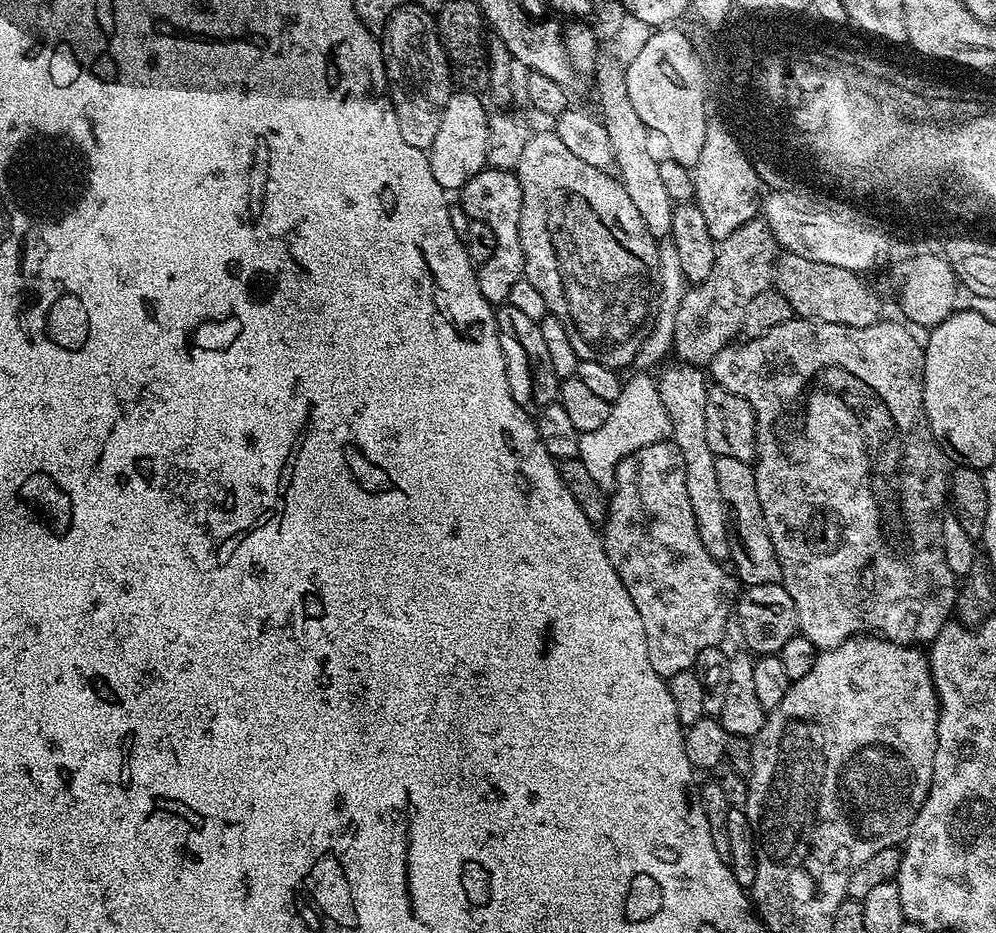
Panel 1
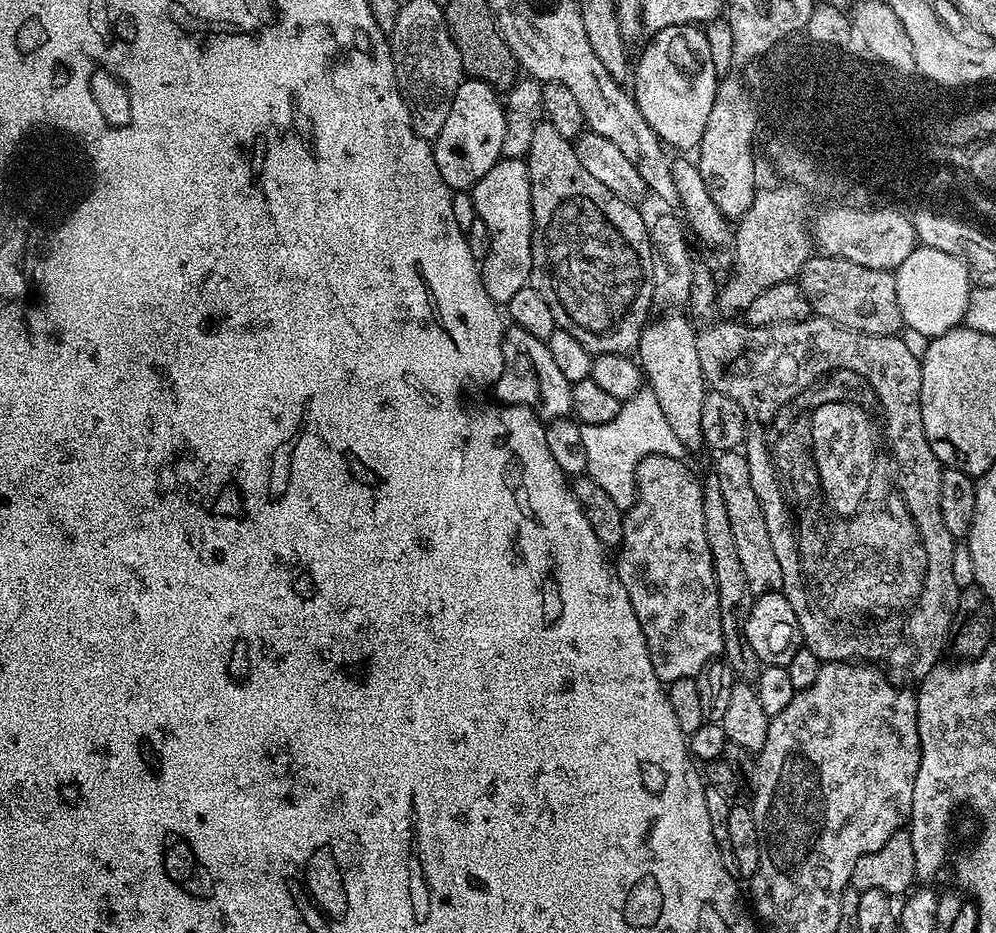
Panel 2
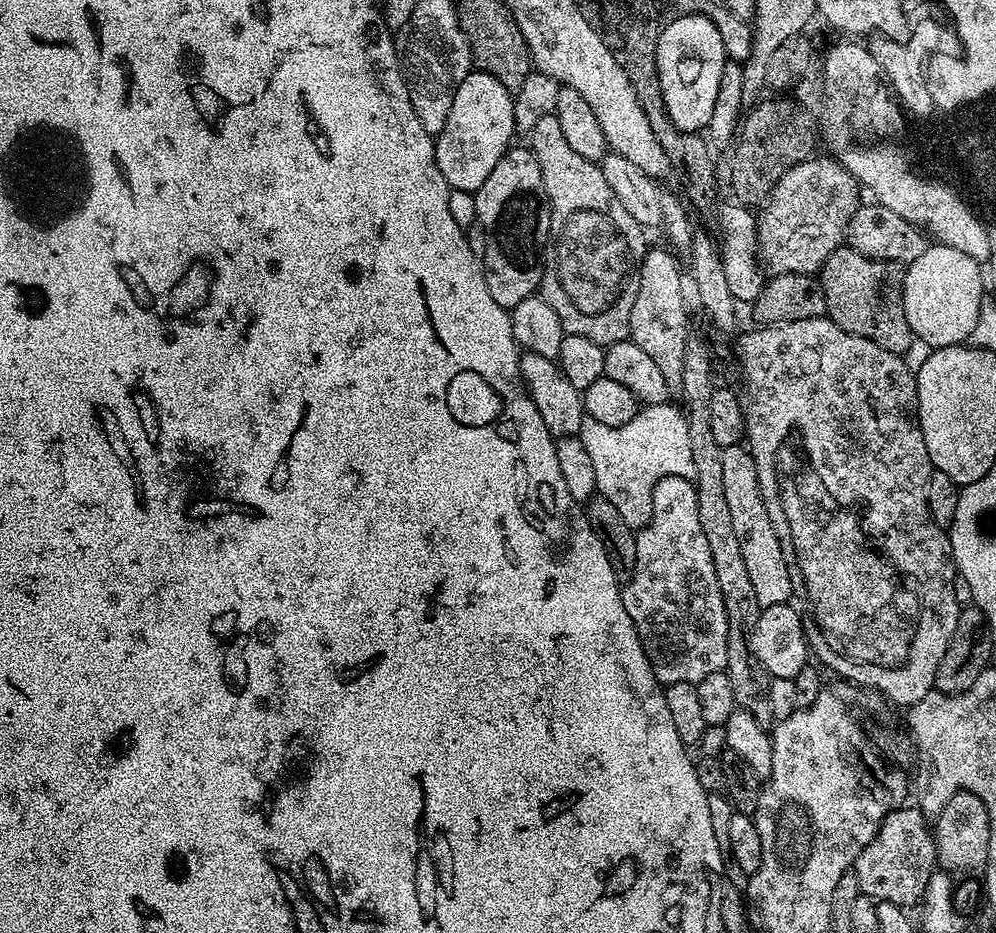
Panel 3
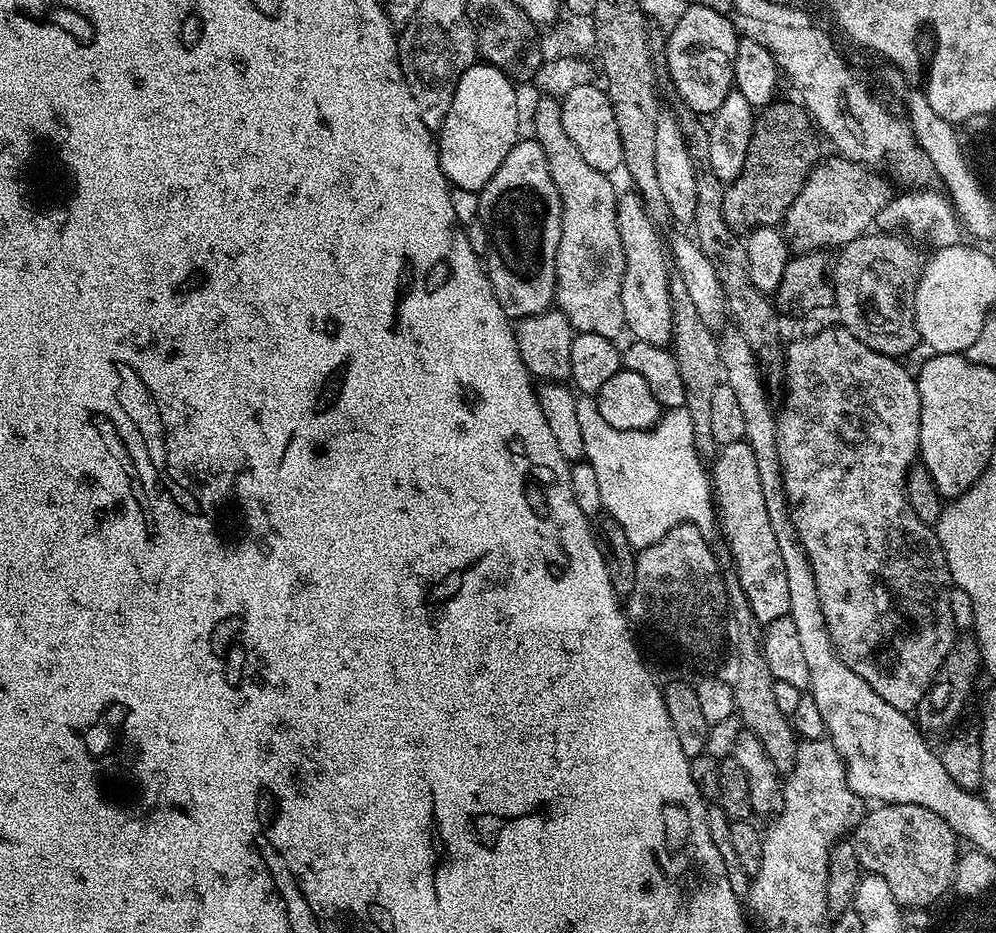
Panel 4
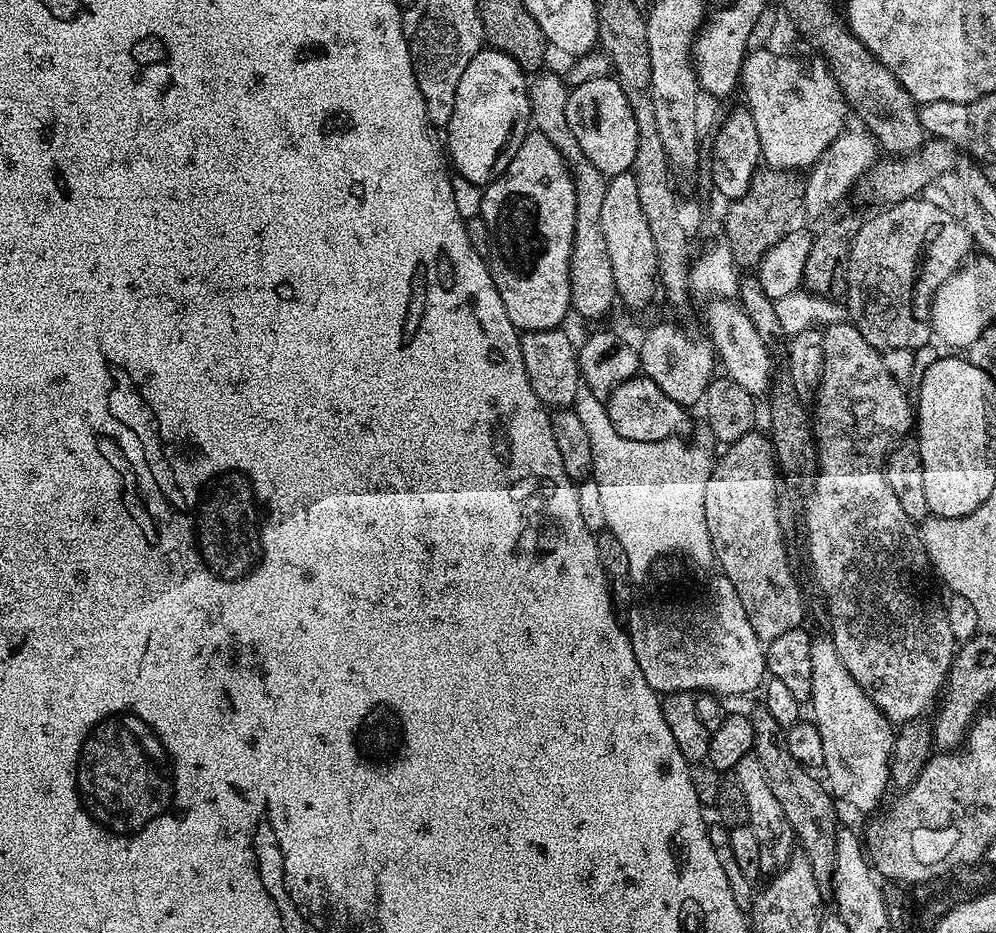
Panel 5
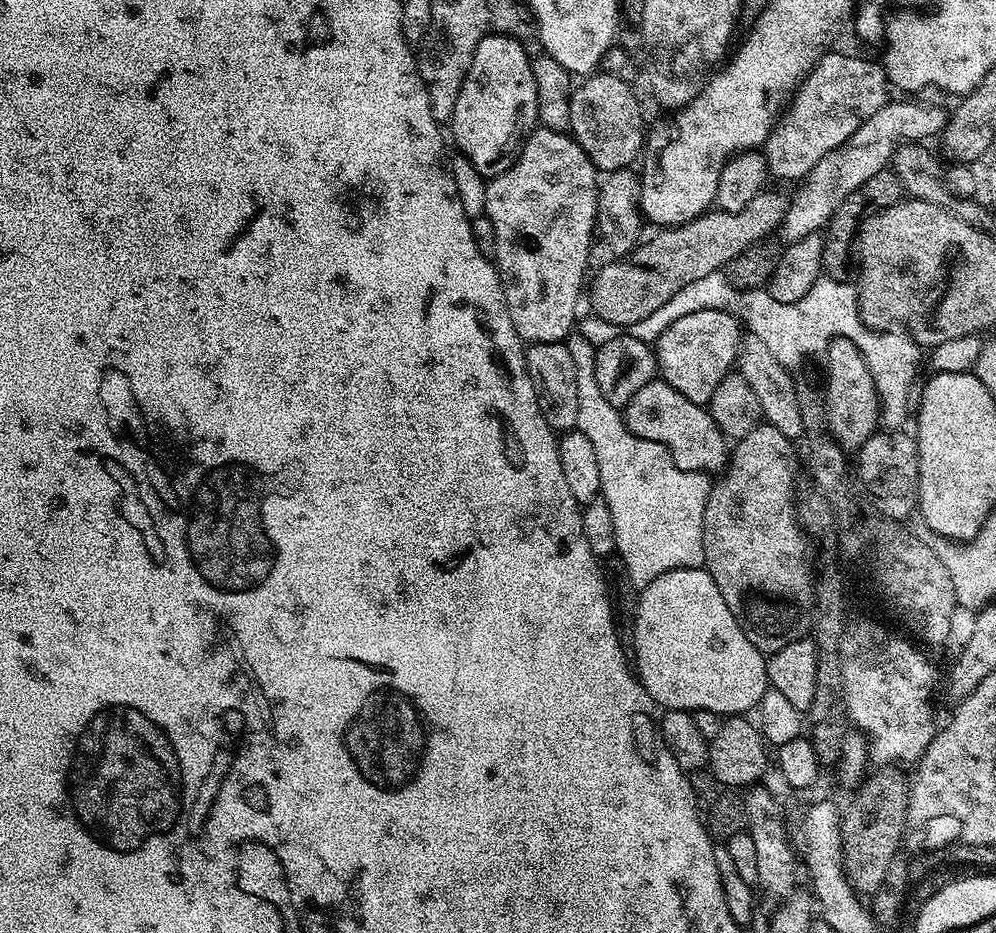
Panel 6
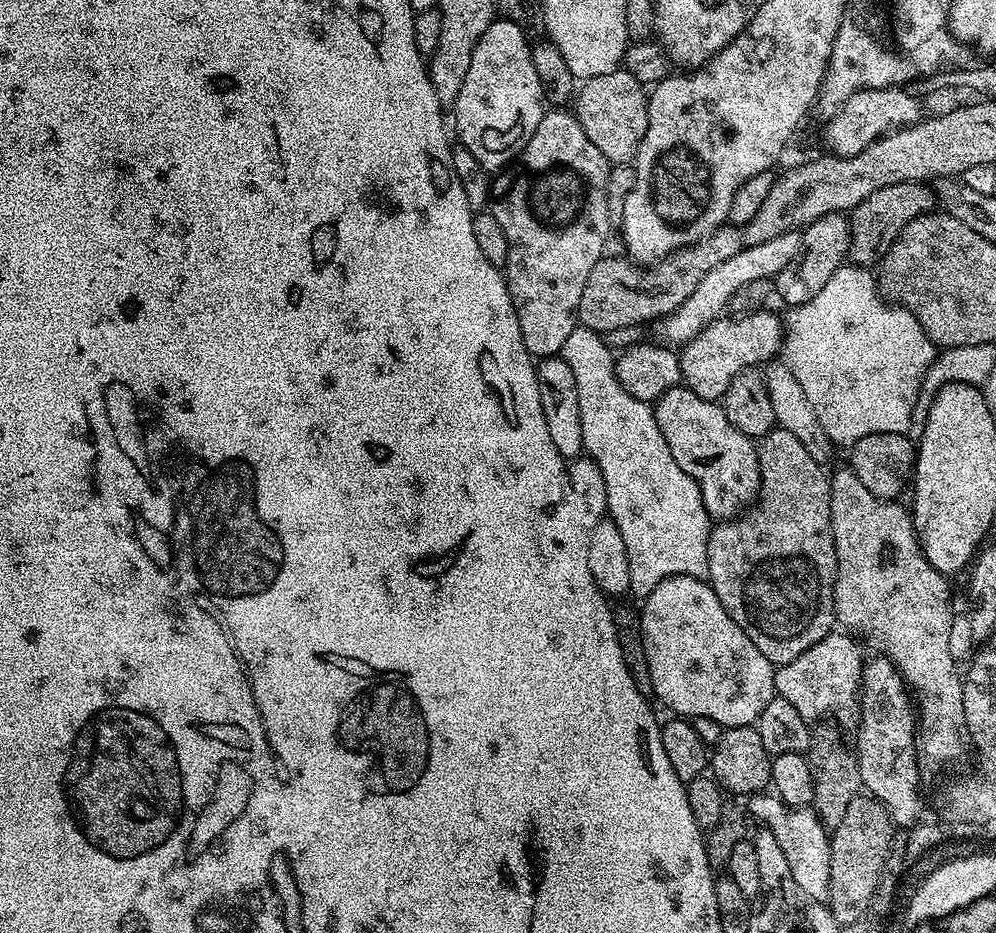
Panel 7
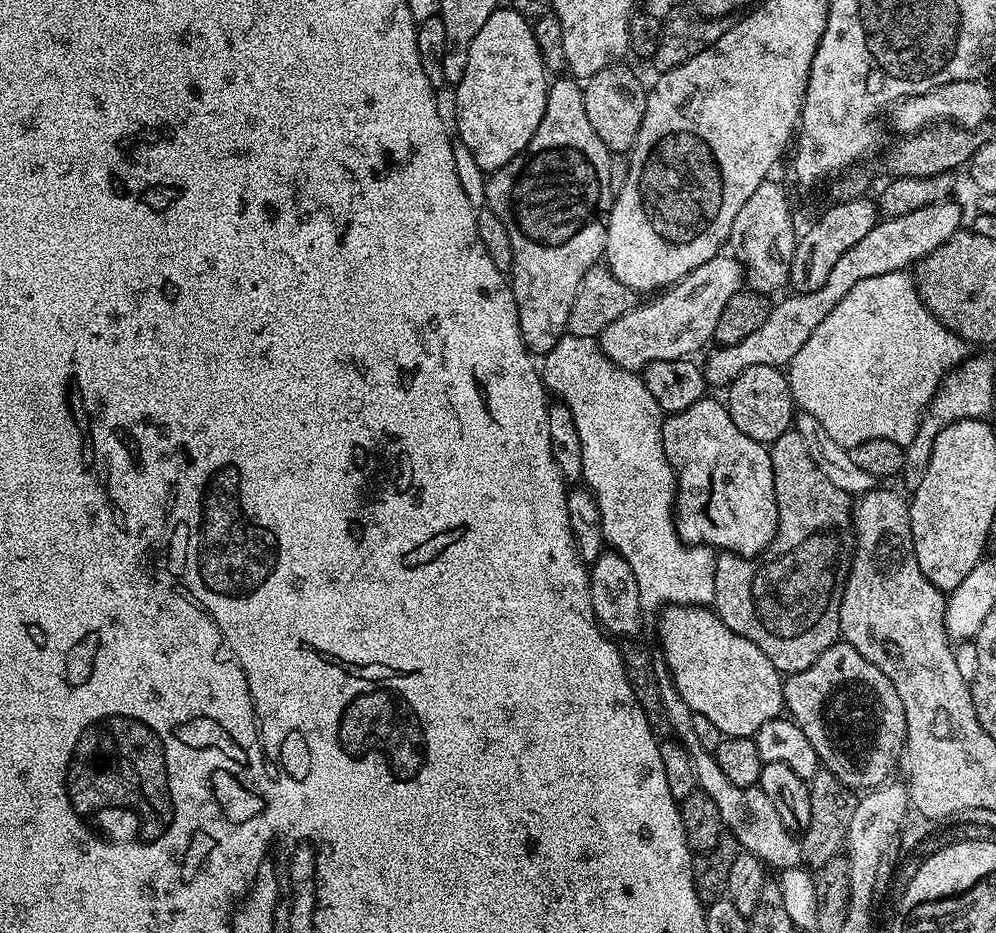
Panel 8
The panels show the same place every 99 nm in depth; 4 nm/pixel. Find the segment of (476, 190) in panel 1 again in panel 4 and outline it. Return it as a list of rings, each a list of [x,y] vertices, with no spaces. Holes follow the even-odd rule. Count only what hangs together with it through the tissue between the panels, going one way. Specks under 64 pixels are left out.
[[[534,138],[517,139],[516,145],[510,150],[510,154],[506,154],[506,158],[502,158],[502,166],[498,166],[498,170],[494,170],[494,178],[490,178],[490,182],[486,182],[486,186],[480,192],[480,214],[479,223],[486,226],[488,231],[488,254],[486,257],[486,267],[488,269],[488,277],[492,283],[494,294],[498,298],[498,302],[502,306],[502,310],[506,310],[508,319],[513,322],[519,322],[522,318],[533,316],[539,312],[549,311],[553,307],[556,298],[556,259],[558,258],[558,242],[562,238],[562,202],[558,194],[558,186],[554,186],[554,178],[550,178],[550,162],[546,162],[546,154],[542,154],[542,146],[538,146],[538,142]]]

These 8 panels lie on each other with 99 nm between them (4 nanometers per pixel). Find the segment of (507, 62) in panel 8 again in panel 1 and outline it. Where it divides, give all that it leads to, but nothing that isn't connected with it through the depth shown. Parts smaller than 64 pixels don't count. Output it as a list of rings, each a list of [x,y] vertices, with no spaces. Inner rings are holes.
[[[453,91],[446,110],[442,110],[442,123],[431,148],[427,149],[430,170],[438,178],[438,186],[445,190],[463,188],[474,174],[486,167],[486,134],[488,133],[489,109],[484,109],[481,97],[474,92]]]

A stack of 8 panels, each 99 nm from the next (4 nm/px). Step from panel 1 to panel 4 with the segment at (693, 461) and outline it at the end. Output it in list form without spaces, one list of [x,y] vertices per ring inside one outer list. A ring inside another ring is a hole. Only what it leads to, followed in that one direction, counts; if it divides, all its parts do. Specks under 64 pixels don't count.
[[[621,191],[616,201],[616,214],[620,221],[620,237],[626,254],[626,270],[622,282],[622,314],[624,327],[638,340],[661,346],[671,345],[672,342],[672,307],[670,306],[670,256],[666,251],[665,241],[660,241],[661,229],[652,223],[644,207],[643,200],[635,191]]]

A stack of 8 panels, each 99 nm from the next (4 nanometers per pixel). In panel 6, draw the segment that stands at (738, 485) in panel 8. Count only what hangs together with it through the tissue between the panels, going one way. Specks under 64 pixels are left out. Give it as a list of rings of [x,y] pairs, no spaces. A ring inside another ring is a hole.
[[[659,378],[646,382],[622,409],[624,424],[635,436],[658,442],[672,453],[672,461],[687,472],[723,473],[730,459],[730,444],[718,430],[714,418],[703,404],[690,402]]]

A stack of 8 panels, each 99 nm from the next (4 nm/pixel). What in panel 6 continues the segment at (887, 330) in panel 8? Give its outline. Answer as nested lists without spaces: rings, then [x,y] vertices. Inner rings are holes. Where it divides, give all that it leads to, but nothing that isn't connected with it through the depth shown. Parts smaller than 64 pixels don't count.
[[[718,271],[682,286],[669,302],[654,310],[654,314],[627,325],[626,334],[652,344],[671,323],[699,310],[729,312],[751,335],[757,336],[771,352],[775,352],[778,362],[782,362],[782,366],[789,370],[796,370],[807,356],[812,356],[815,352],[823,353],[833,340],[844,336],[854,342],[854,346],[858,346],[862,358],[866,358],[866,366],[870,366],[870,374],[880,395],[881,421],[889,429],[896,430],[907,418],[908,403],[911,400],[913,403],[914,389],[917,387],[916,371],[920,368],[922,349],[903,330],[876,332],[867,328],[860,317],[856,290],[851,283],[834,280],[824,274],[814,282],[806,298],[798,298],[798,302],[787,304],[778,302],[763,287],[736,287],[723,271]]]

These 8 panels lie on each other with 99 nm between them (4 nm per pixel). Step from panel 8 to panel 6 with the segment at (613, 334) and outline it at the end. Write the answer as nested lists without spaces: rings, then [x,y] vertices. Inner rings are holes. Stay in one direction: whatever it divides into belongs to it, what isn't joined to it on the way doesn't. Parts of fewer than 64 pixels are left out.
[[[916,98],[889,99],[887,104],[872,114],[846,138],[842,146],[830,150],[821,160],[803,177],[800,190],[796,197],[791,197],[788,212],[784,215],[782,233],[785,241],[791,242],[806,238],[806,234],[820,232],[827,229],[828,220],[842,206],[842,202],[862,182],[874,178],[874,174],[885,171],[889,167],[892,155],[902,144],[928,142],[931,136],[939,137],[947,128],[950,119],[947,111],[943,112],[936,104],[919,104]]]

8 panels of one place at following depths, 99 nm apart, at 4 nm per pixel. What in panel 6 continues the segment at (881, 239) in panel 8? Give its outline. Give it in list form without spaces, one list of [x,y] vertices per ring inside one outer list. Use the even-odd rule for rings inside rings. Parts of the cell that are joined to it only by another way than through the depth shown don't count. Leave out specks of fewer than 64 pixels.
[[[699,310],[687,315],[686,318],[680,318],[678,322],[671,323],[666,330],[663,330],[654,343],[659,379],[674,386],[674,390],[678,390],[678,394],[686,394],[686,398],[690,398],[690,402],[707,406],[718,382],[722,382],[722,378],[726,378],[726,374],[735,367],[739,359],[743,337],[744,332],[740,321],[729,312]]]

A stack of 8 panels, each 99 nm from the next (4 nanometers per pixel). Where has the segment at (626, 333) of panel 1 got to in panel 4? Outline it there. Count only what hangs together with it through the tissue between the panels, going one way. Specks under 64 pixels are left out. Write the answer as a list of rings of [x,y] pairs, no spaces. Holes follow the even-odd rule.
[[[541,95],[540,101],[536,104],[536,109],[532,112],[532,132],[531,135],[542,146],[542,154],[546,154],[546,162],[550,162],[550,178],[554,178],[554,186],[558,186],[558,194],[562,202],[562,238],[558,242],[558,258],[556,259],[556,298],[555,307],[571,322],[576,332],[589,332],[590,334],[602,334],[609,338],[619,337],[619,332],[625,331],[624,315],[622,314],[622,282],[624,281],[624,271],[626,270],[626,254],[622,246],[620,237],[620,221],[616,214],[616,201],[618,199],[618,188],[611,184],[609,177],[605,173],[594,170],[594,166],[586,163],[586,158],[582,158],[582,153],[578,146],[574,146],[574,141],[566,135],[566,130],[562,127],[562,110],[560,109],[560,100]]]

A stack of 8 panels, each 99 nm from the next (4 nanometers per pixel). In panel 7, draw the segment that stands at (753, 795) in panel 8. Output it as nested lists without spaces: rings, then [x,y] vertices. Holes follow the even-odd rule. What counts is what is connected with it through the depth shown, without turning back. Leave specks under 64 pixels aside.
[[[757,794],[746,800],[746,812],[753,821],[759,823],[774,834],[778,846],[782,846],[782,854],[790,866],[790,874],[794,874],[794,882],[801,893],[804,892],[812,902],[827,901],[830,890],[830,839],[829,829],[816,817],[811,807],[788,808],[774,794]]]

